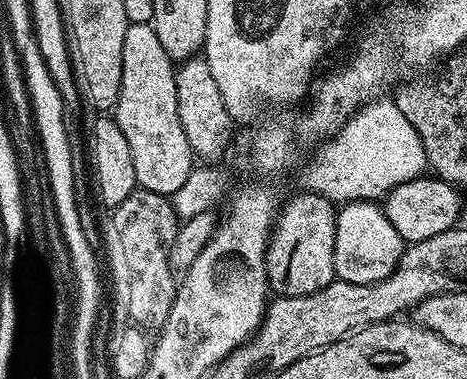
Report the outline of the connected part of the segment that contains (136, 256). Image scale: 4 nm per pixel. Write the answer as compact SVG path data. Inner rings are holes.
M137 189L129 197L125 197L125 201L114 207L110 215L111 220L108 223L106 220L105 223L105 249L107 245L107 259L111 262L111 279L115 282L115 295L134 326L140 329L158 329L167 320L175 296L177 275L171 272L171 246L179 232L181 219L175 214L172 200L166 194L142 189Z

